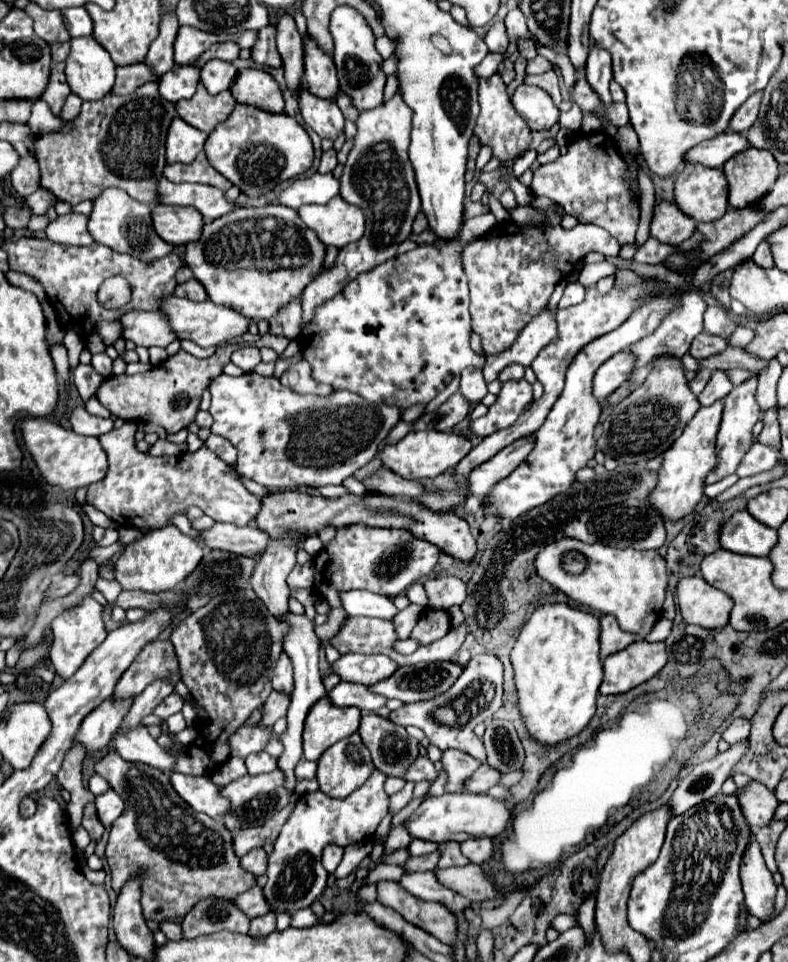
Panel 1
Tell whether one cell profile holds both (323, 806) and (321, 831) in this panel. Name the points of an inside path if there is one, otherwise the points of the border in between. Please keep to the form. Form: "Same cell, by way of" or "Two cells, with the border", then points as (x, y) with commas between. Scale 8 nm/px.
Same cell, by way of (316, 819)

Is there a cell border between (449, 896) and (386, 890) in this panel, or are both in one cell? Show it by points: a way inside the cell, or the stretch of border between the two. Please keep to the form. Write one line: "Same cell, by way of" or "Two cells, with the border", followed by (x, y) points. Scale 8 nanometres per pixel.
Two cells, with the border (399, 882), (409, 893), (416, 895), (419, 899), (423, 899), (423, 901), (442, 903), (445, 907), (455, 909)

